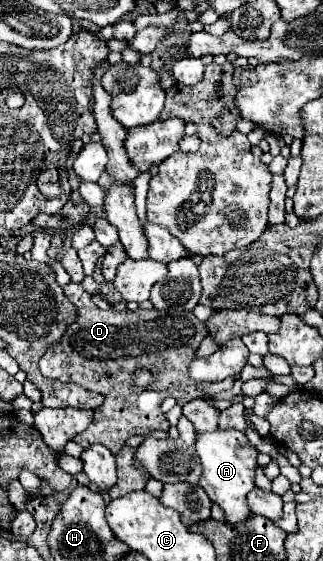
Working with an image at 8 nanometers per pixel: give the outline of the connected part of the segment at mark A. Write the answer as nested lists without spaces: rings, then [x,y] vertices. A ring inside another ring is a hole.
[[[218,429],[214,433],[198,433],[196,451],[198,451],[198,457],[204,467],[200,485],[208,493],[212,503],[222,507],[226,523],[246,521],[252,515],[252,511],[248,507],[248,493],[256,487],[254,475],[258,469],[258,463],[256,463],[258,451],[254,449],[254,445],[240,431],[234,431],[234,429],[220,431]]]

